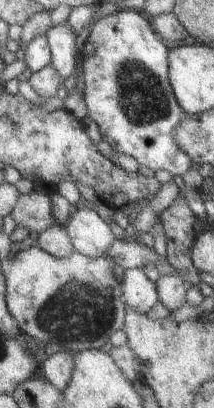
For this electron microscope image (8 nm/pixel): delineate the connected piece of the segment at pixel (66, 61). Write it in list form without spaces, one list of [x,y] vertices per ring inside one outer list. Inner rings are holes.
[[[65,23],[49,26],[46,42],[50,51],[50,63],[62,81],[75,67],[75,36],[76,33]]]

